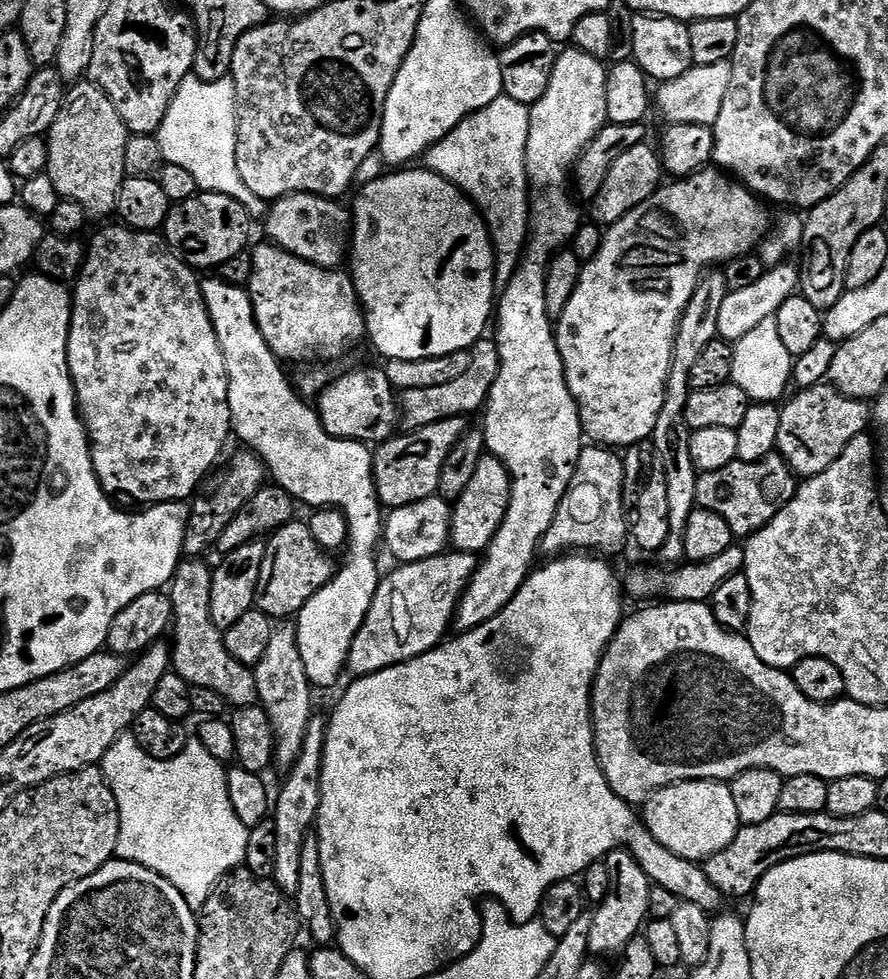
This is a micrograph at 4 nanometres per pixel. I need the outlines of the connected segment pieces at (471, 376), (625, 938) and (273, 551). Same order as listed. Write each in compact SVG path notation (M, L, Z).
M483 336L478 343L472 345L470 351L472 362L461 378L446 382L443 386L432 386L430 390L410 390L401 395L401 423L405 431L424 428L448 416L470 416L470 413L479 407L481 409L487 403L500 369L497 346L491 337Z
M627 850L609 852L602 862L606 870L610 870L610 894L606 894L606 898L601 904L595 905L591 913L588 951L596 958L615 957L643 929L649 919L650 890L654 886L646 870L638 866Z
M307 523L283 524L271 533L266 544L266 558L258 574L256 609L273 618L292 618L333 578L334 563L327 551L314 542Z

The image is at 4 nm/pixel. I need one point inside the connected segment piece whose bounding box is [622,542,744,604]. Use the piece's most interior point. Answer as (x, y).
(689, 582)

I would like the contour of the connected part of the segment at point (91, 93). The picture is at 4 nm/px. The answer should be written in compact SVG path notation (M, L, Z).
M76 82L67 89L66 99L60 106L58 118L54 118L54 126L50 126L46 137L48 142L48 170L46 175L54 182L54 190L58 190L61 198L73 200L82 208L89 218L96 216L112 216L118 202L118 190L126 179L124 159L130 133L122 122L118 110L114 110L114 102L98 85L91 82Z

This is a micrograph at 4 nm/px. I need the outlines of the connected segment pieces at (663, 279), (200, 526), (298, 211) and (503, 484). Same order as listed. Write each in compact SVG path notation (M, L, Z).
M715 167L668 183L605 231L598 254L581 267L578 286L554 324L558 354L562 354L566 382L578 406L584 435L613 450L643 445L651 437L658 414L662 414L678 326L686 302L694 296L694 286L705 272L749 255L768 228L768 212L761 197Z
M240 450L240 453L225 466L224 473L212 485L210 484L191 501L188 510L183 551L183 555L188 558L203 557L203 552L211 553L218 538L222 538L222 530L226 530L226 526L234 522L234 514L238 514L238 510L246 507L254 498L254 494L258 494L258 490L265 487L264 461L251 450Z
M292 193L275 201L270 207L266 223L267 239L287 252L294 253L320 268L337 269L348 252L351 213L329 197Z
M486 454L478 462L478 470L474 470L474 479L462 490L462 494L451 505L452 522L450 525L450 544L455 551L483 553L490 546L494 534L502 526L506 518L506 510L512 497L512 480L504 468L504 464L494 455Z

